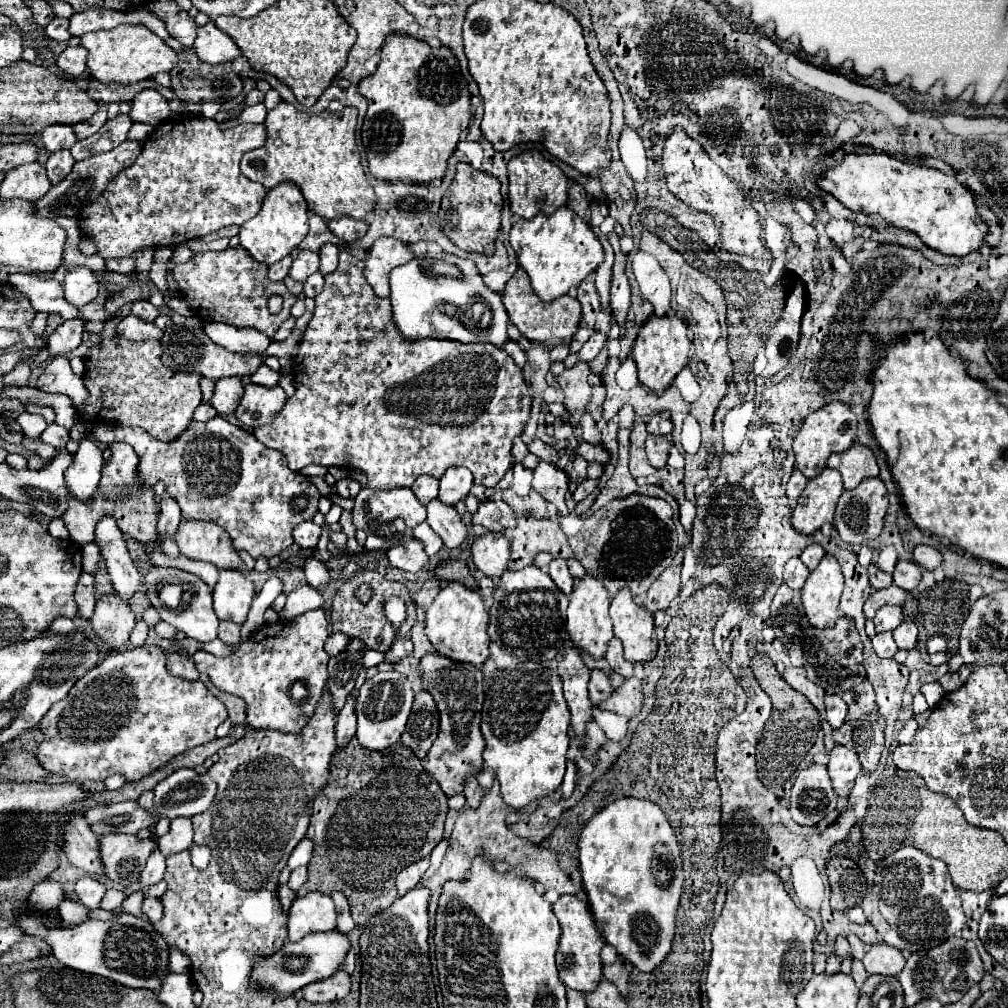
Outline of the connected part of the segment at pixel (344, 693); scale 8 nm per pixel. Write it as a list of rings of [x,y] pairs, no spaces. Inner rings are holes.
[[[352,638],[352,644],[348,646],[348,650],[336,658],[330,658],[328,662],[328,674],[330,674],[328,690],[332,694],[336,714],[346,704],[346,698],[354,692],[356,674],[362,668],[362,650],[364,650],[364,644],[358,638]]]

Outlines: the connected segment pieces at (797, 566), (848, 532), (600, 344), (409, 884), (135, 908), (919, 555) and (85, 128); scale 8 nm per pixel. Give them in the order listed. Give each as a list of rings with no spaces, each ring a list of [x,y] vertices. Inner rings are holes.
[[[792,558],[792,560],[788,560],[788,564],[786,564],[786,568],[784,568],[784,582],[786,582],[788,586],[792,586],[794,590],[800,590],[800,588],[804,586],[808,574],[810,574],[810,572],[808,572],[808,568],[804,566],[804,562],[800,562],[798,558]]]
[[[866,478],[854,490],[844,490],[844,494],[840,496],[834,516],[834,528],[838,530],[842,542],[864,544],[880,536],[886,510],[888,510],[888,492],[884,482],[880,478]]]
[[[602,332],[592,334],[590,340],[588,340],[588,342],[582,346],[582,350],[578,352],[580,360],[582,360],[582,362],[590,362],[590,360],[594,360],[594,358],[598,356],[598,352],[604,348],[604,344],[606,344],[606,334],[602,334]]]
[[[422,858],[414,864],[410,864],[408,868],[404,868],[400,874],[398,874],[398,880],[396,880],[396,888],[398,888],[398,894],[404,896],[408,890],[412,890],[414,886],[420,884],[424,872],[428,870],[430,866],[430,860],[428,858]]]
[[[141,891],[135,892],[127,897],[122,903],[122,911],[129,912],[144,921],[149,921],[147,916],[142,912],[142,902],[144,895]]]
[[[916,546],[912,554],[914,554],[912,556],[914,562],[918,566],[922,566],[924,570],[934,570],[934,568],[938,568],[942,564],[942,554],[932,546]]]
[[[98,102],[98,112],[88,120],[88,122],[80,122],[80,124],[74,124],[74,134],[76,138],[88,138],[92,134],[96,134],[106,122],[106,106],[102,102]]]

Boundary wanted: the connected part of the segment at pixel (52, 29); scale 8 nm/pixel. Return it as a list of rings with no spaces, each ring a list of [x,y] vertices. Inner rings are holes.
[[[54,18],[50,22],[50,26],[44,28],[46,30],[46,36],[50,40],[56,40],[56,42],[66,42],[70,40],[70,32],[68,32],[68,20],[66,18]]]

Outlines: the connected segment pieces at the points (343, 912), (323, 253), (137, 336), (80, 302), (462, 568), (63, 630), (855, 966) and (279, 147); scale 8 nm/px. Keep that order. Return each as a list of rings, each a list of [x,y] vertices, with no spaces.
[[[334,892],[334,894],[330,894],[332,896],[332,900],[334,900],[334,904],[336,904],[336,912],[338,912],[338,918],[336,918],[336,922],[338,922],[338,930],[340,932],[344,932],[344,934],[348,934],[356,924],[354,924],[354,920],[352,920],[352,916],[350,916],[350,906],[348,906],[348,902],[346,902],[346,896],[342,894],[342,892]]]
[[[324,244],[318,254],[320,254],[320,274],[326,276],[326,274],[330,274],[338,266],[340,248],[336,244]]]
[[[130,314],[126,318],[120,320],[118,328],[116,328],[116,334],[128,338],[128,340],[146,340],[146,338],[162,338],[162,330],[156,328],[154,324],[148,324],[144,322],[142,318]]]
[[[86,266],[70,270],[64,278],[64,296],[78,308],[86,306],[86,302],[92,302],[98,296],[98,280],[94,272],[90,272]]]
[[[450,560],[450,562],[444,562],[442,566],[436,568],[436,576],[438,580],[448,580],[448,582],[460,582],[464,584],[466,588],[472,588],[472,590],[478,590],[478,584],[468,568],[466,562],[462,560]]]
[[[57,618],[49,627],[49,630],[53,633],[60,633],[61,635],[67,635],[74,631],[75,625],[70,618]]]
[[[852,960],[852,978],[854,978],[854,982],[856,982],[858,988],[860,988],[860,986],[866,982],[866,978],[868,978],[868,972],[864,970],[864,964],[862,964],[860,960]]]
[[[280,102],[266,116],[266,144],[258,150],[246,152],[242,156],[240,170],[246,178],[268,190],[282,182],[296,184],[308,202],[308,210],[320,214],[324,220],[340,216],[364,220],[376,206],[376,194],[366,180],[360,164],[360,152],[356,150],[356,118],[356,108],[344,108],[340,116],[328,110],[310,116],[306,112],[298,112],[288,102]]]

